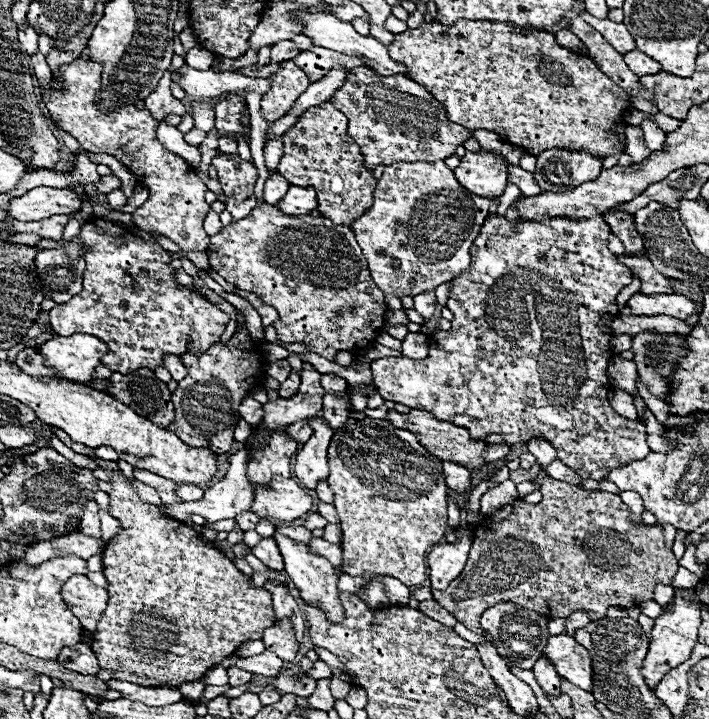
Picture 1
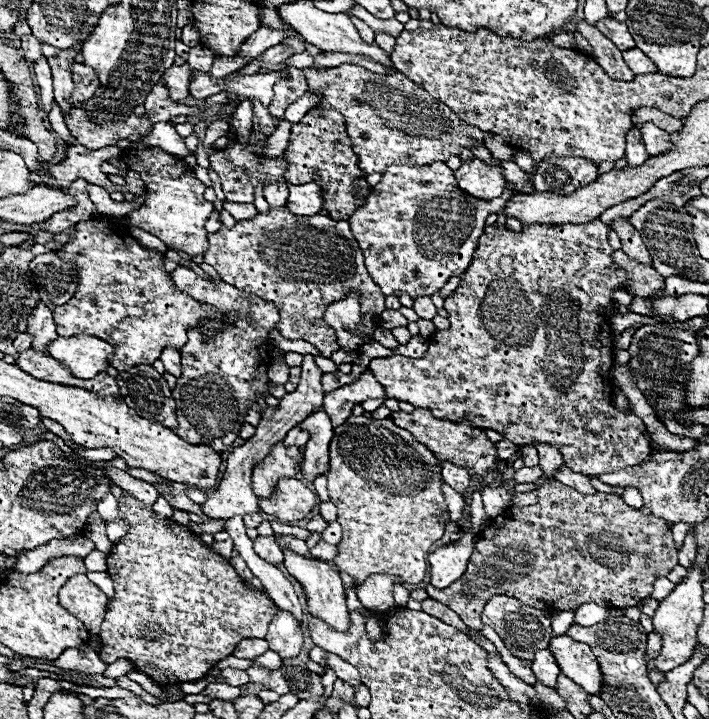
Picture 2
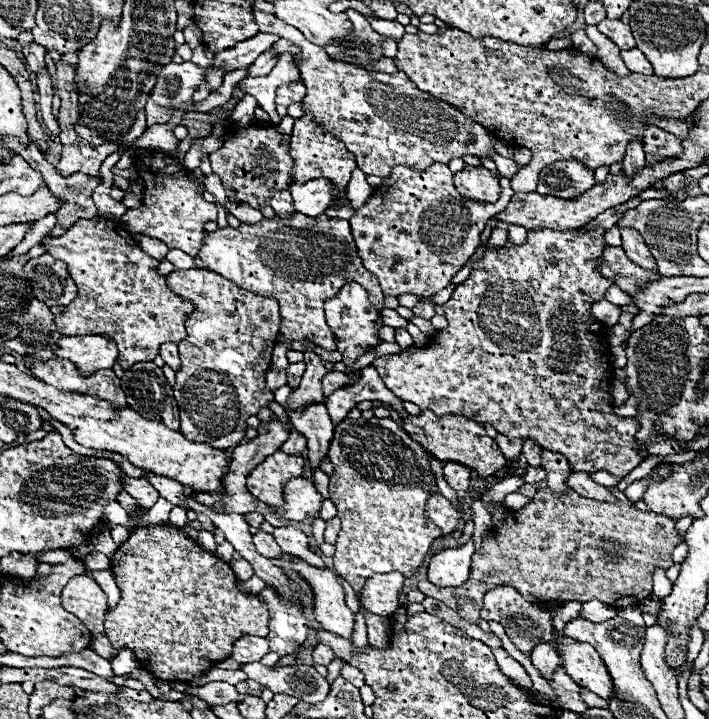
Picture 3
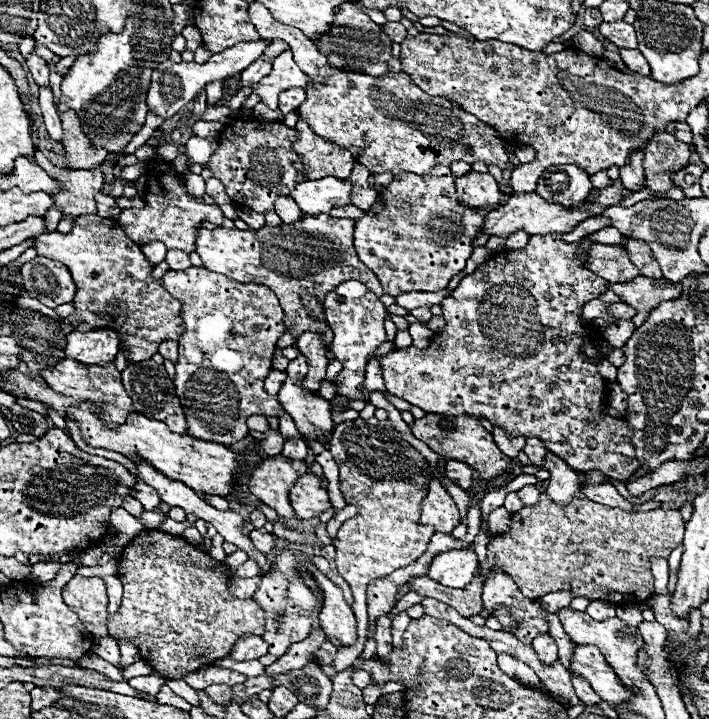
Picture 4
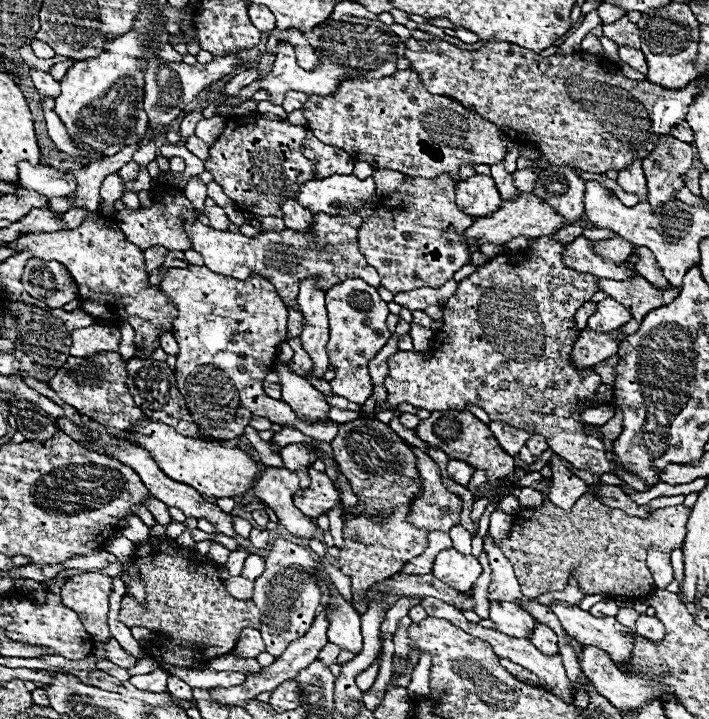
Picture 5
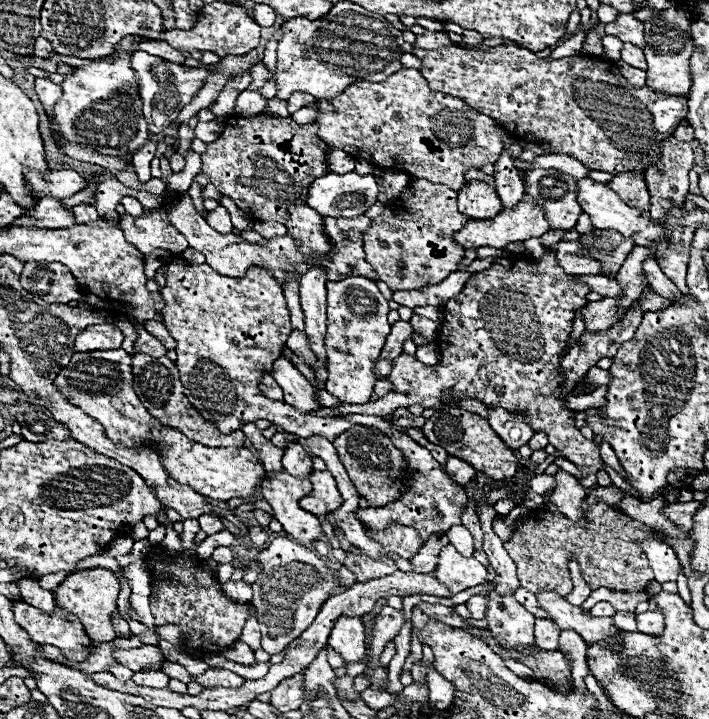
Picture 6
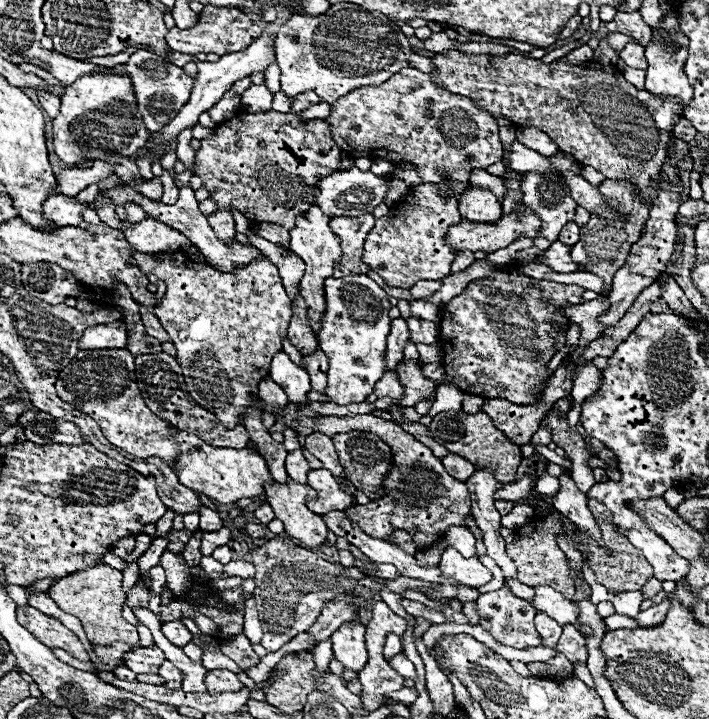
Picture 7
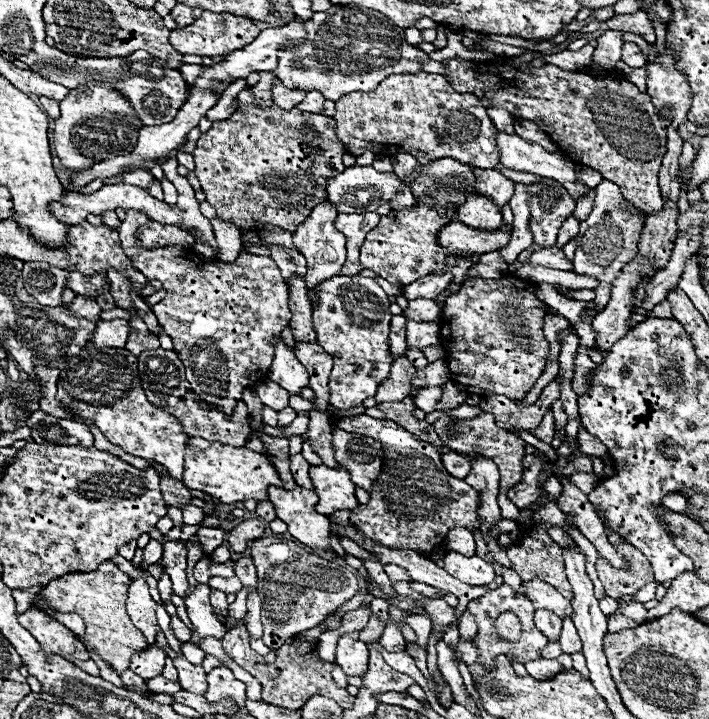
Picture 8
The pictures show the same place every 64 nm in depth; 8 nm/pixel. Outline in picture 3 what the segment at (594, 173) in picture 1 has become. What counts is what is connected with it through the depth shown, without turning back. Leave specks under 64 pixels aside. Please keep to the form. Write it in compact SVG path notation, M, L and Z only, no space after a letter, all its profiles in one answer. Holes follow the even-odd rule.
M562 160L546 166L538 174L538 194L574 198L594 186L594 170L578 160Z

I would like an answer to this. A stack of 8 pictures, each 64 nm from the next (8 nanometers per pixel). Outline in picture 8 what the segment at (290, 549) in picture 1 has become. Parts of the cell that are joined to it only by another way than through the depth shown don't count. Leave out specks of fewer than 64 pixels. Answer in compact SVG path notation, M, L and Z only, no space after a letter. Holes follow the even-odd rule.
M360 632L342 634L336 644L336 664L340 664L348 676L362 676L368 668L368 648L360 642L358 634Z

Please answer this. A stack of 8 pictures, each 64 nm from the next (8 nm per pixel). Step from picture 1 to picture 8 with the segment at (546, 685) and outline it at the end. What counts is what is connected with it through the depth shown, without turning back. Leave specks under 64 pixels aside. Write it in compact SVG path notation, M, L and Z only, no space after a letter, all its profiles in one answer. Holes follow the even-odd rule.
M536 610L534 616L536 628L550 640L550 642L558 642L560 632L562 632L562 620L556 614L550 614L548 610Z

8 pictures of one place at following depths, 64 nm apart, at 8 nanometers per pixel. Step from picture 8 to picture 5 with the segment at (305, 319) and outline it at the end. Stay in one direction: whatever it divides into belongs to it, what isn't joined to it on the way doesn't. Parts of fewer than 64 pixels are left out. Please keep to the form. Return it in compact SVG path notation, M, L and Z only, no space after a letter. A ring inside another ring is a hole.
M300 338L288 340L288 344L290 344L292 350L294 350L294 358L292 358L286 366L288 366L294 374L298 374L298 376L306 376L306 372L312 370L312 360L310 360L310 356L302 350L302 346L300 346Z

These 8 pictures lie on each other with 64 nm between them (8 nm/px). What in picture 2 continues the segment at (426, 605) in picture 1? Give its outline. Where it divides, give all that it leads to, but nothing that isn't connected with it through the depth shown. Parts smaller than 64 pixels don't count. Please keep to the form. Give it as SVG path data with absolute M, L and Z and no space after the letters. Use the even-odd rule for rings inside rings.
M427 598L421 602L421 605L422 611L442 620L442 622L446 622L446 624L458 628L458 630L466 630L466 632L470 632L470 634L478 634L478 632L474 632L474 630L468 630L468 628L464 626L464 622L458 618L458 614L454 614L454 610L450 610L449 607L441 602L432 598Z

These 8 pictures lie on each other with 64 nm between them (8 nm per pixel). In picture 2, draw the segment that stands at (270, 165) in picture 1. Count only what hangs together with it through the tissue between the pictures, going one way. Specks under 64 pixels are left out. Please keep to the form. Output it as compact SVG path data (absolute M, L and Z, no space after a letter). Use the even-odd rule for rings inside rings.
M280 122L280 126L270 134L268 146L264 148L266 158L280 158L288 146L288 136L290 136L290 124L288 122Z

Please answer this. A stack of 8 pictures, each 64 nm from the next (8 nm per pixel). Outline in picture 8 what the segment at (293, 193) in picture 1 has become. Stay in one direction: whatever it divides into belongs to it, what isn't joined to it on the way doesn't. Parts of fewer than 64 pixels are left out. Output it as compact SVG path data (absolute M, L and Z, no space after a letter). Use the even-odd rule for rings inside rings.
M350 166L346 168L342 174L328 178L326 182L326 202L332 204L338 214L340 212L374 212L378 206L386 204L388 198L392 198L398 188L400 188L400 178L394 172L388 174L380 174L376 172L372 166Z

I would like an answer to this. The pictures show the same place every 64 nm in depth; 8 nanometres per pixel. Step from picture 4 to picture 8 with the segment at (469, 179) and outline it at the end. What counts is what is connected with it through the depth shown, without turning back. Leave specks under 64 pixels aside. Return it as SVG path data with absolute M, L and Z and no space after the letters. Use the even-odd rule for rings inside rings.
M470 194L470 198L466 198L462 206L458 206L458 214L460 222L478 230L496 230L504 224L498 206L484 194Z

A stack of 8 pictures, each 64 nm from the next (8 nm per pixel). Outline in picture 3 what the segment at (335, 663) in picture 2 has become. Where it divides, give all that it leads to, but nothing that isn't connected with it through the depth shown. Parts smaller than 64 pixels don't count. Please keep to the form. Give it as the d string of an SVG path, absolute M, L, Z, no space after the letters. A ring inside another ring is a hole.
M344 664L344 666L340 668L340 674L342 674L346 680L350 680L356 688L362 688L362 686L364 686L364 674L362 674L358 668L354 668L354 666L350 666L350 664Z

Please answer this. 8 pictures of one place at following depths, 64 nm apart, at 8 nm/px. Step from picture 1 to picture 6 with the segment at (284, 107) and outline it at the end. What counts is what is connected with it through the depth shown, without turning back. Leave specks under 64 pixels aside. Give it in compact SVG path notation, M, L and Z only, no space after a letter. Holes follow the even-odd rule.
M294 92L290 98L288 98L288 112L296 112L308 104L314 102L314 96L310 94L302 94L302 92Z

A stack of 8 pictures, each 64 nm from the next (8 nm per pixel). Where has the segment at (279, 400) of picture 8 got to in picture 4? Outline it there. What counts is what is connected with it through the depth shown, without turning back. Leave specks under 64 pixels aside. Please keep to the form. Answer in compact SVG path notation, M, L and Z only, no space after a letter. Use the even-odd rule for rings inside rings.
M270 370L270 374L268 374L266 380L264 380L266 392L272 394L272 396L276 396L278 390L280 390L280 386L284 384L284 380L286 380L286 374L284 374L284 372L280 372L280 370Z

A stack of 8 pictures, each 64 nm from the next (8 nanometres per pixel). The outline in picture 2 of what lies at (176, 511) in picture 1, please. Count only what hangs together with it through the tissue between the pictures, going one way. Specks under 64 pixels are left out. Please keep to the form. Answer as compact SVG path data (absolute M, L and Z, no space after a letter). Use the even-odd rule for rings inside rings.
M310 354L304 356L304 362L302 362L302 376L300 376L300 384L298 388L292 392L292 394L286 394L278 408L270 408L266 406L264 408L264 414L262 414L262 420L260 424L256 426L256 434L246 440L242 446L234 448L234 452L228 456L228 466L226 466L226 472L222 476L222 480L218 482L218 488L212 490L208 496L206 496L206 502L200 504L202 512L212 518L212 520L226 520L226 518L232 518L232 516L244 516L244 514L250 514L250 512L256 512L256 504L258 504L258 496L252 492L252 482L250 482L250 470L258 464L258 460L262 460L270 448L274 446L274 442L280 442L284 440L286 432L300 424L306 416L310 416L312 412L318 412L322 410L322 398L324 398L324 390L322 390L322 384L318 382L318 378L322 378L322 370L314 364L314 358Z

